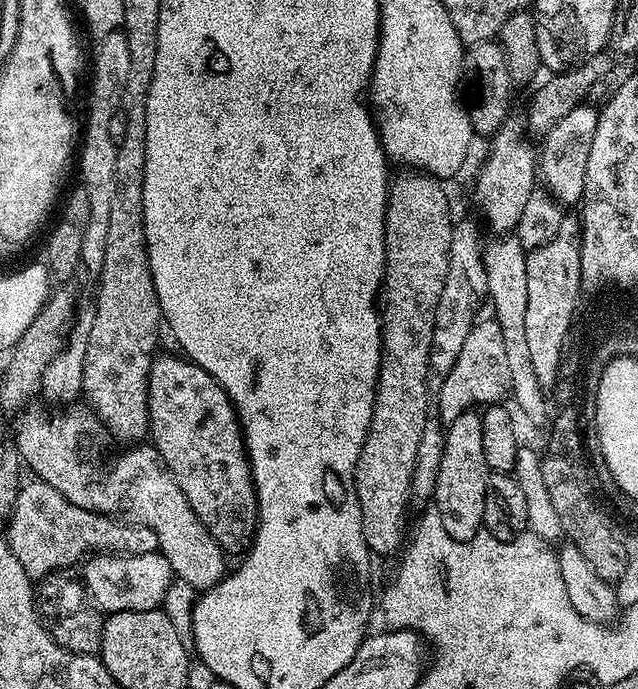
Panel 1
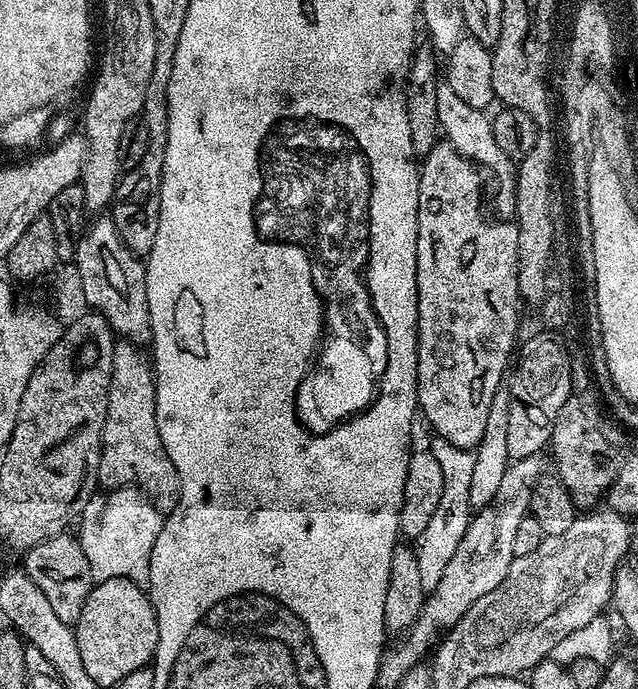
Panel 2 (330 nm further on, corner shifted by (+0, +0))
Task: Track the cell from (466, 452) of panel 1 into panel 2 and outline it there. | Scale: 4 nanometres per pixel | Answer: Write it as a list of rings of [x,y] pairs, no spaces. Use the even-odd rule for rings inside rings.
[[[438,142],[423,157],[419,165],[418,182],[418,230],[416,231],[416,402],[422,416],[428,419],[430,427],[436,431],[439,439],[450,442],[459,448],[475,450],[482,442],[482,433],[486,430],[486,413],[494,394],[502,387],[500,380],[510,368],[514,356],[516,331],[520,328],[520,307],[522,301],[518,290],[518,230],[515,223],[508,218],[491,220],[484,213],[484,188],[480,185],[481,169],[468,160],[447,142]]]

